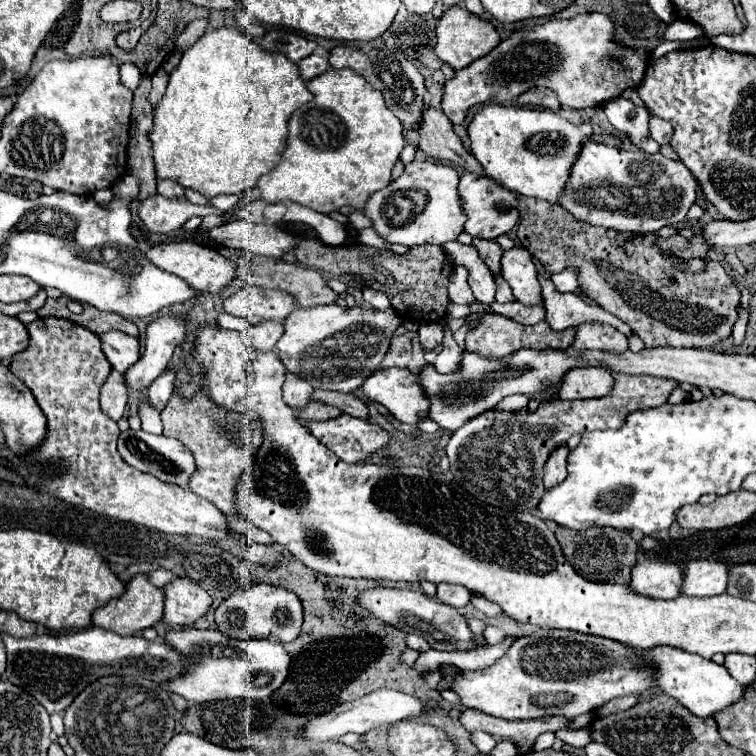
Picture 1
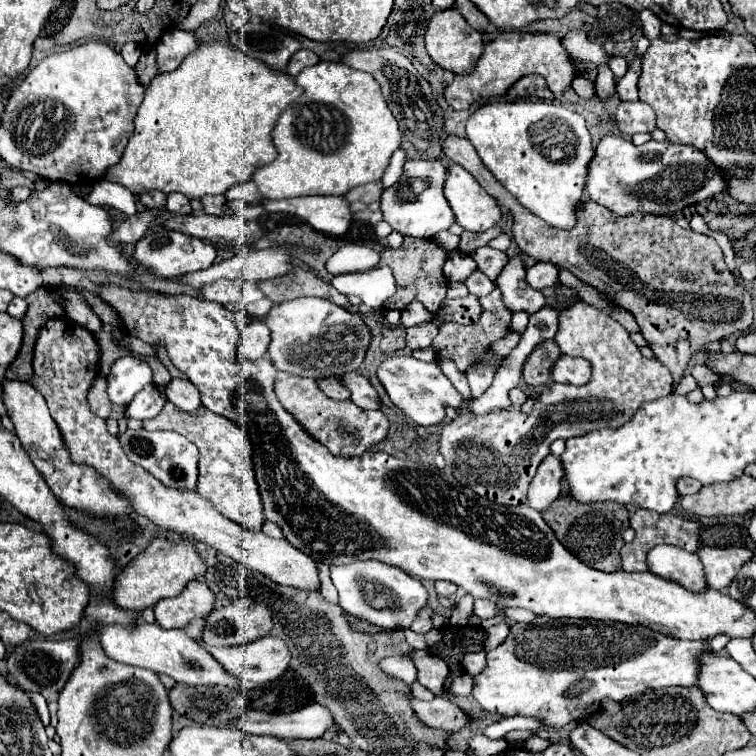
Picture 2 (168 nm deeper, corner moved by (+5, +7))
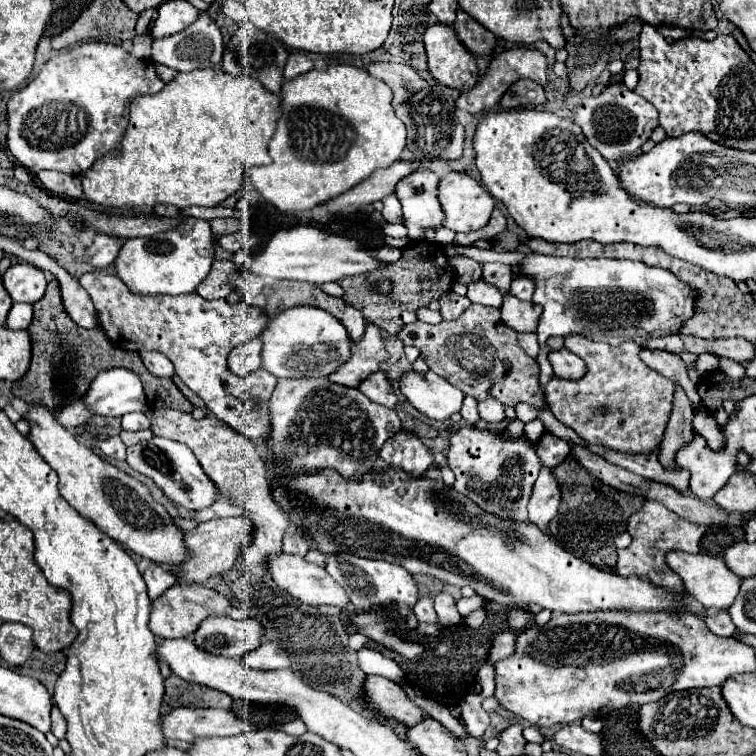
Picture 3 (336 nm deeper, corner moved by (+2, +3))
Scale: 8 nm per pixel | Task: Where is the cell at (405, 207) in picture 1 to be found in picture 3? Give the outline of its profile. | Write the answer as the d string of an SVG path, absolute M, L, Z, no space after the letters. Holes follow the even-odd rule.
M417 169L403 177L395 193L403 205L403 225L411 241L421 239L427 231L443 225L445 213L437 199L439 175L429 169Z

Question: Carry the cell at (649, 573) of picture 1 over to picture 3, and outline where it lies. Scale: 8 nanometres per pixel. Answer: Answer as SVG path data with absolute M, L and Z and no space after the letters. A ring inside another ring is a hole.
M669 551L665 561L667 561L669 569L673 569L681 577L685 591L691 593L705 609L709 609L709 611L727 611L729 609L729 605L733 603L733 599L737 595L741 579L733 577L733 573L729 573L725 563L721 561L721 557L705 555L705 553L689 555L685 551Z

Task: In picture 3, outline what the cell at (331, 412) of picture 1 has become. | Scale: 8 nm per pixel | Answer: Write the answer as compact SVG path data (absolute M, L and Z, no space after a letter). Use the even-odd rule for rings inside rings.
M367 323L365 327L365 335L359 343L355 343L353 349L353 357L349 359L349 363L341 365L341 369L337 369L337 373L329 375L329 381L337 383L337 385L345 385L345 387L359 387L359 383L379 371L381 361L387 359L387 351L383 347L383 337L381 337L381 329L375 327L373 323Z

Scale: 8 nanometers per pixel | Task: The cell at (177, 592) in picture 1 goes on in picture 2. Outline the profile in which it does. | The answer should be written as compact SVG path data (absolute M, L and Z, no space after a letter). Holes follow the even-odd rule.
M194 579L186 589L176 595L162 599L154 605L156 623L164 629L186 627L194 617L206 617L214 609L214 593L206 583Z

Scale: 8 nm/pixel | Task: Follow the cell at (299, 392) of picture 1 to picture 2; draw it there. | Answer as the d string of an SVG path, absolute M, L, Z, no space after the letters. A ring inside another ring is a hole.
M278 371L274 391L282 407L290 411L290 415L306 429L306 433L318 439L318 443L328 447L328 451L334 455L360 457L366 449L380 443L388 433L390 423L382 411L364 411L358 405L354 405L350 399L334 401L318 389L316 379L312 377L300 377Z

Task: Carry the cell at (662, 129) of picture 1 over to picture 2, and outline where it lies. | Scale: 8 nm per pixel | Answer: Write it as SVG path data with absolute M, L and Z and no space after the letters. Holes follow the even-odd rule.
M620 101L616 109L616 127L624 135L650 133L656 129L656 113L644 101Z

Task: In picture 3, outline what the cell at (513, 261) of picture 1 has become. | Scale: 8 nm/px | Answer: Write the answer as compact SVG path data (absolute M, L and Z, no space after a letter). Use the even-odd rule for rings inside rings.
M509 293L503 295L501 305L501 319L515 331L535 331L541 317L541 305L533 301L521 301L511 297Z

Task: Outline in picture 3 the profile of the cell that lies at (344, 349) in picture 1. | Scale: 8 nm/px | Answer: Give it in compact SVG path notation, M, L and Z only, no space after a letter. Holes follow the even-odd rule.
M291 307L269 319L261 333L263 367L275 377L329 377L353 355L349 331L331 313L317 307Z

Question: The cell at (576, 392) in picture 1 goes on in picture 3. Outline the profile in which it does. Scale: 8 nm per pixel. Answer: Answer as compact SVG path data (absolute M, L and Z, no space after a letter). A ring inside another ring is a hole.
M561 349L561 351L551 351L549 353L549 363L553 367L555 377L561 379L571 379L577 381L587 373L587 365L583 359L579 359L577 355L573 355L569 349Z

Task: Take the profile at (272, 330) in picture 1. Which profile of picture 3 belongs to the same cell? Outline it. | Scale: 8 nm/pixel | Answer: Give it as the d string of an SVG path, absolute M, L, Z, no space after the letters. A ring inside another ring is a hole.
M253 337L233 349L227 363L229 369L239 377L247 377L249 373L257 371L261 367L261 337Z

